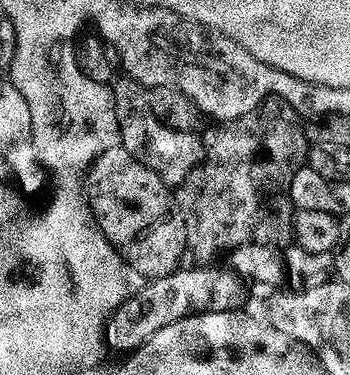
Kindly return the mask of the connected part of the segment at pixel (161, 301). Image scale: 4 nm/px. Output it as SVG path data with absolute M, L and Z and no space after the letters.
M196 263L193 269L181 267L170 275L145 280L144 286L130 299L126 299L104 322L104 343L109 350L127 355L143 341L150 339L154 331L162 331L178 319L186 319L203 313L235 313L243 310L244 278L231 268L219 269L216 263Z

